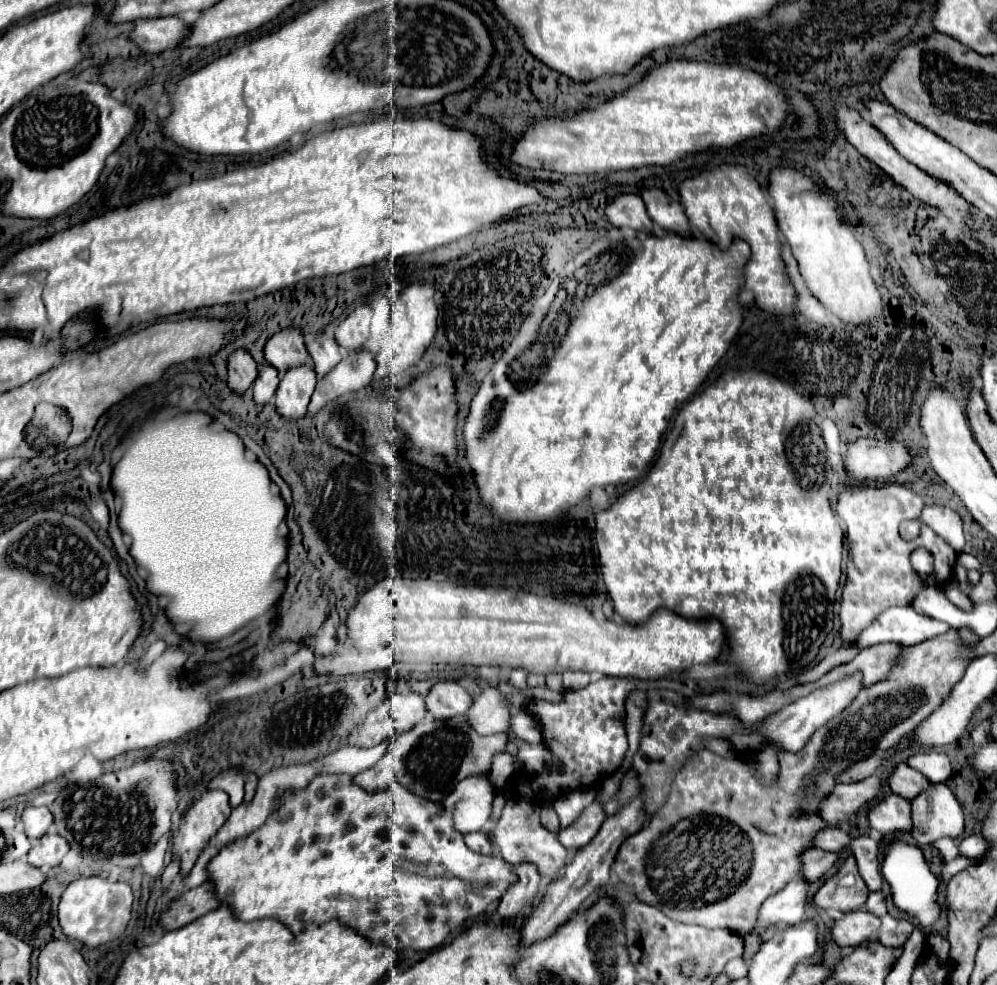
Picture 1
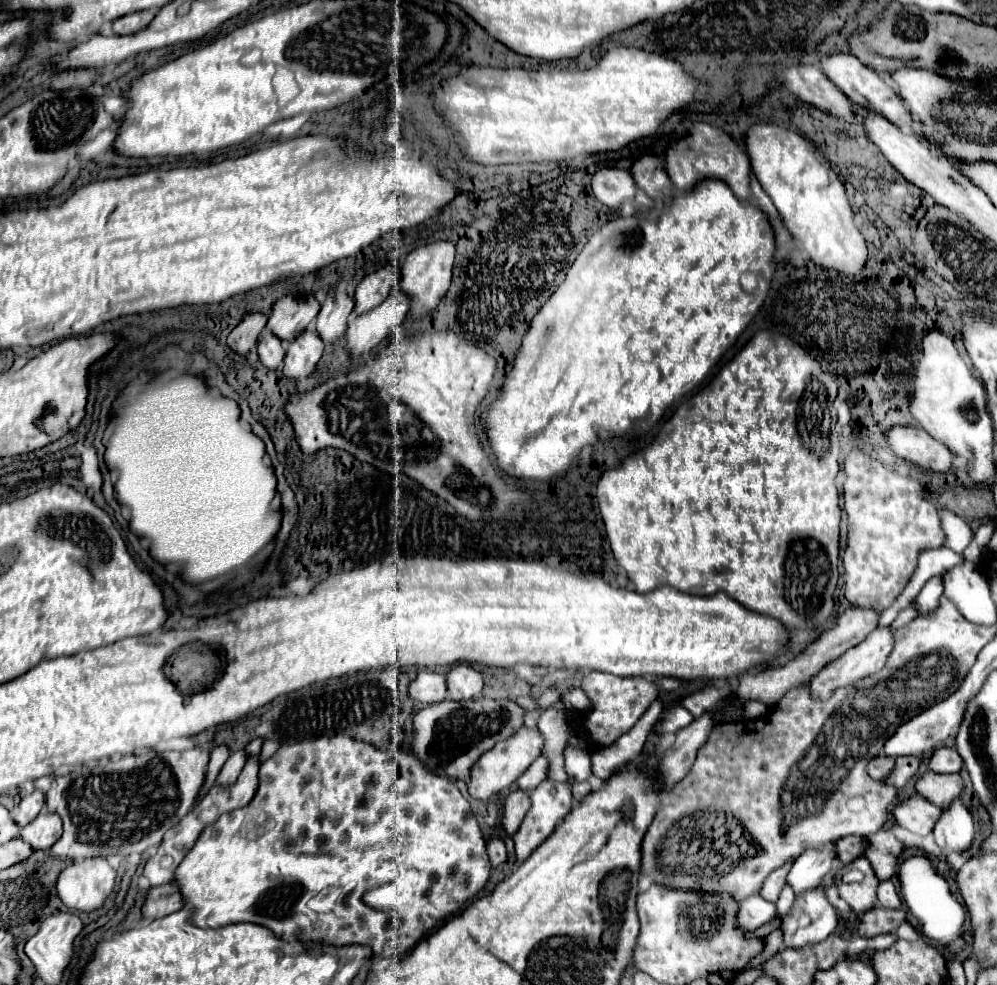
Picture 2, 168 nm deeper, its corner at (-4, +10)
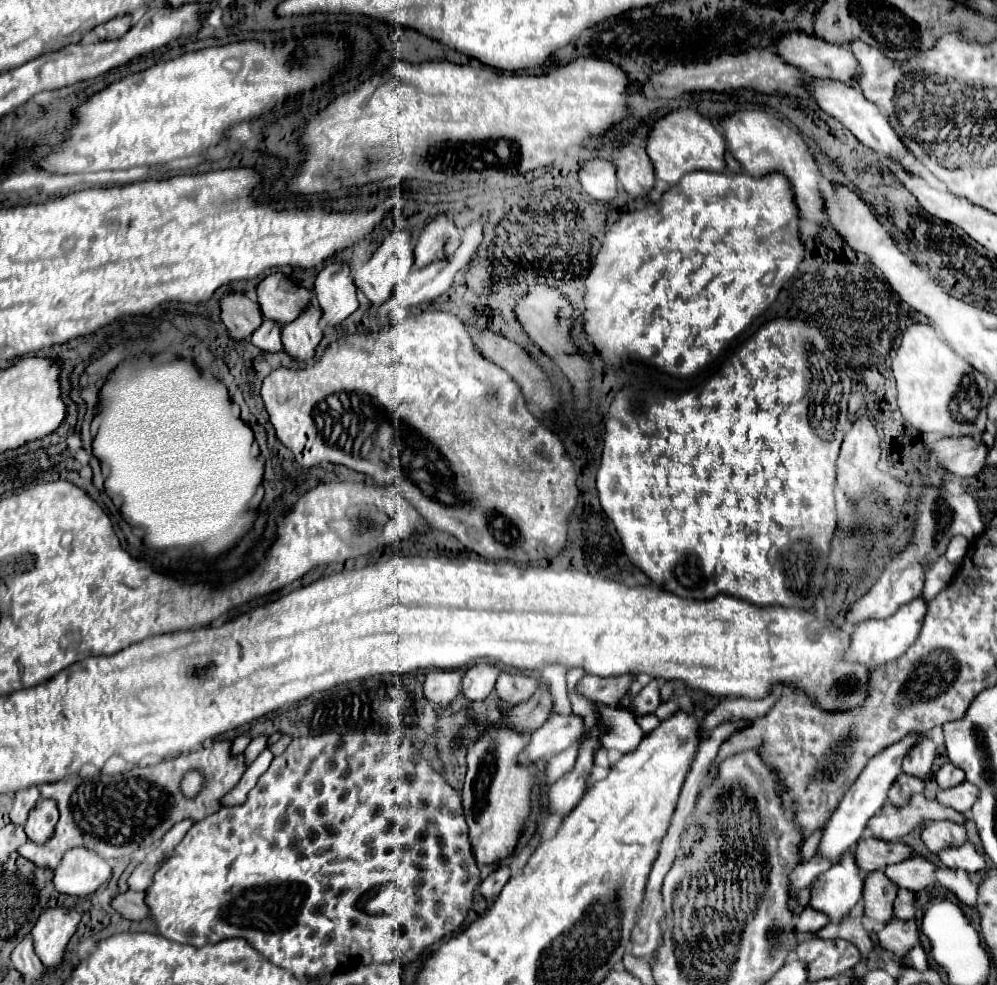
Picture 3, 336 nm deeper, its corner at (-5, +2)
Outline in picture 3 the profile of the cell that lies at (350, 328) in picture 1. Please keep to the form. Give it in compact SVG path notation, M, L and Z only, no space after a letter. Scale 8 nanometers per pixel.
M394 227L394 231L382 239L382 243L376 247L376 251L370 255L368 261L364 261L362 265L354 267L352 269L352 279L356 283L356 287L362 289L362 293L368 297L368 301L372 305L382 305L384 301L388 301L386 297L390 297L392 293L392 287L404 279L412 265L414 265L414 251L412 251L412 235L410 231L408 233L400 233L400 231L406 231L402 227Z

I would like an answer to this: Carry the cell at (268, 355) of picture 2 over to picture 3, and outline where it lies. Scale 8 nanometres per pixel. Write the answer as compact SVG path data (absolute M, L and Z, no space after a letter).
M266 319L262 321L262 325L252 333L250 341L262 349L262 351L280 351L282 349L282 341L280 341L280 325L276 325L276 321Z

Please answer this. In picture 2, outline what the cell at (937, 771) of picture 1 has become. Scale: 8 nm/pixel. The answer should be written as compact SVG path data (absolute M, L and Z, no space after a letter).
M949 747L937 749L929 759L929 769L935 773L957 773L961 769L961 765L963 765L963 761L961 761L959 753Z

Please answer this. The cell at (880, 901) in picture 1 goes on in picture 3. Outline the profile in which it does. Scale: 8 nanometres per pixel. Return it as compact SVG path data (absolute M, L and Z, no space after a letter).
M900 889L896 897L896 917L898 919L914 919L916 915L916 897L908 889Z

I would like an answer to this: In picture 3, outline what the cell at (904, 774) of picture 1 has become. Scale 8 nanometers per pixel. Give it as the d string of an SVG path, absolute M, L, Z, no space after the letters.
M964 781L962 785L956 785L954 789L940 791L940 793L938 793L938 801L940 801L942 805L954 807L954 809L960 811L960 813L966 813L966 811L970 811L972 805L976 803L978 793L980 793L980 789L978 789L976 785Z

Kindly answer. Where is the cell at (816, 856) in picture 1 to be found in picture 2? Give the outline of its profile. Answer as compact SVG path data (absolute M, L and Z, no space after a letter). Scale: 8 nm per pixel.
M843 837L839 841L835 841L835 859L841 861L843 865L851 863L855 857L863 855L863 845L865 845L865 839L863 837Z

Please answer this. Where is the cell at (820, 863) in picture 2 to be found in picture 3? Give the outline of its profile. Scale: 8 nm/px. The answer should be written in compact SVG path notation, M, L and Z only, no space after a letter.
M912 733L912 735L904 737L904 741L890 745L890 749L884 749L884 753L880 753L872 761L868 761L866 769L852 783L852 787L846 791L844 799L840 801L838 809L832 813L828 827L824 831L824 837L822 837L820 849L818 849L820 853L824 853L826 857L832 857L832 861L834 861L840 853L844 853L844 849L850 849L852 845L858 843L858 839L866 833L868 819L874 817L888 803L888 789L894 785L896 777L902 773L904 753L908 753L908 749L912 749L912 745L916 743L916 737L920 737L920 735Z

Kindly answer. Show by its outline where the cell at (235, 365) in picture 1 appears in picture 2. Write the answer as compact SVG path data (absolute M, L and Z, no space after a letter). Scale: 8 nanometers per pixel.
M251 313L251 317L245 317L227 337L227 345L239 353L239 355L247 355L251 349L257 347L259 335L263 331L263 327L267 325L267 317L263 317L263 313Z

